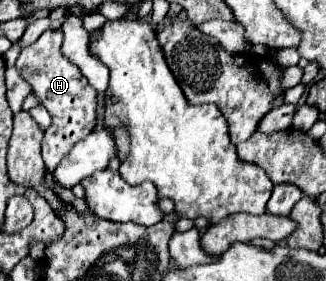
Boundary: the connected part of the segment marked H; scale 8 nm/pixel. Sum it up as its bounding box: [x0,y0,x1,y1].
[16,30,96,172]

